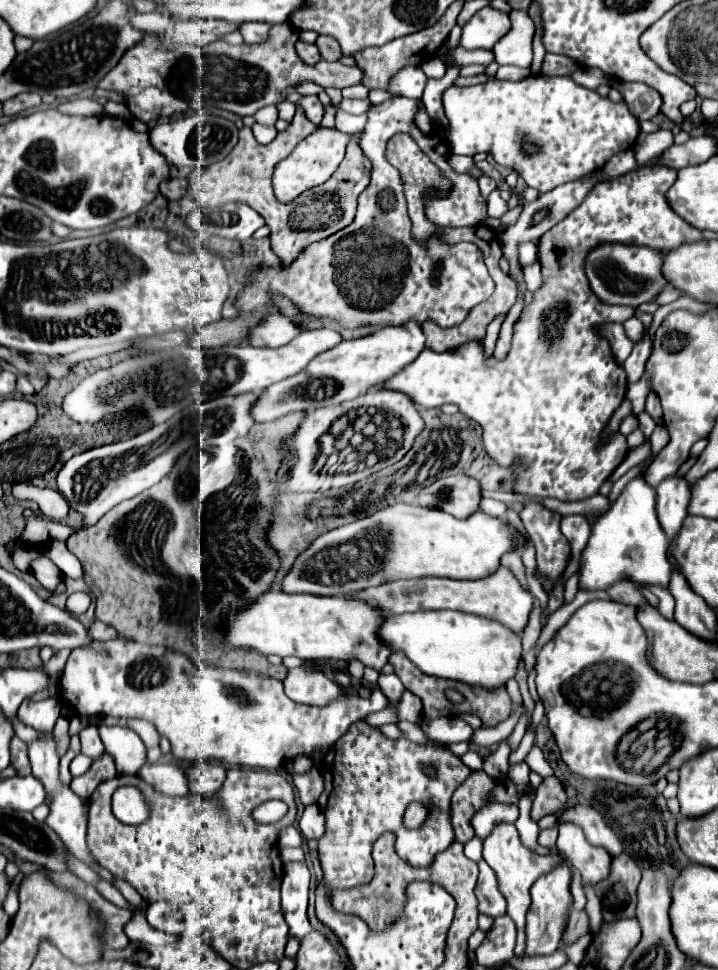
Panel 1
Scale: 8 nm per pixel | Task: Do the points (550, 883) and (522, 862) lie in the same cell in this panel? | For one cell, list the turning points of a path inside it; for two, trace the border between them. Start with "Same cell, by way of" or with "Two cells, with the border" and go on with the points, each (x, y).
Two cells, with the border (524, 956), (527, 941), (525, 928), (527, 925), (528, 909), (531, 905), (530, 889), (541, 876), (559, 867), (562, 861)

